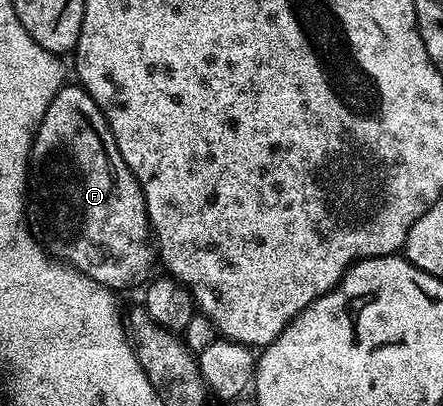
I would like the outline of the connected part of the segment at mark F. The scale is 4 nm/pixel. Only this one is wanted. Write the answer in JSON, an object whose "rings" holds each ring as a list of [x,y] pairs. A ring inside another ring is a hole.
{"rings":[[[63,86],[59,93],[55,93],[51,105],[47,105],[47,113],[43,113],[43,121],[33,133],[33,144],[29,150],[27,195],[30,200],[37,199],[37,211],[49,230],[43,246],[54,260],[81,271],[110,289],[144,284],[150,278],[149,270],[153,263],[155,267],[155,251],[151,246],[149,214],[141,186],[127,161],[123,161],[119,145],[115,145],[115,137],[99,105],[95,105],[84,87]],[[53,191],[57,194],[57,207],[61,210],[58,215],[53,215]]]}

